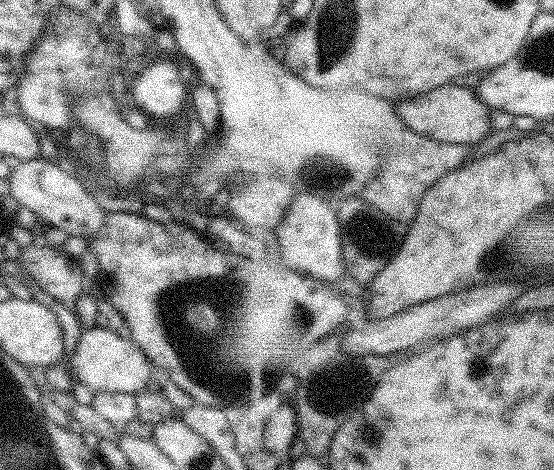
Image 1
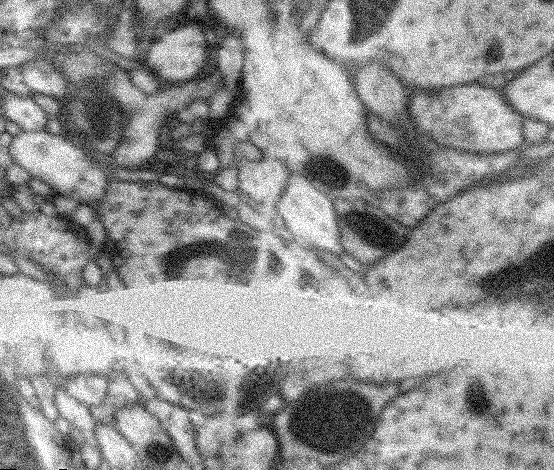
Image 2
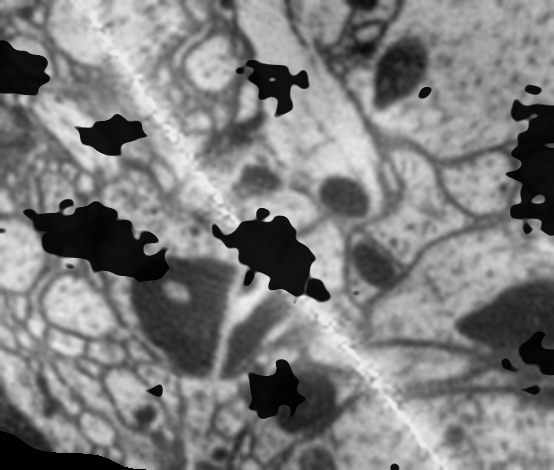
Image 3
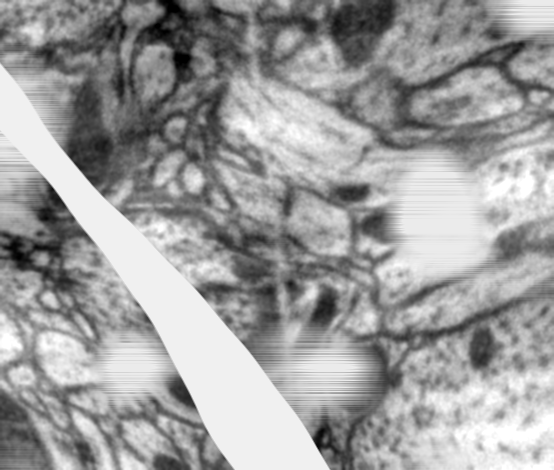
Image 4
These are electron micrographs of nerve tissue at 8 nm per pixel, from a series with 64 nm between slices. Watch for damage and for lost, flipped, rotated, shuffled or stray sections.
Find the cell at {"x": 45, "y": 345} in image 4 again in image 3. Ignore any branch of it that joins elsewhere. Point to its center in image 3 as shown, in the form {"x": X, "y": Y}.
{"x": 68, "y": 304}

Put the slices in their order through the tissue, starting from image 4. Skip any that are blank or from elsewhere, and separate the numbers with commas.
4, 2, 1, 3

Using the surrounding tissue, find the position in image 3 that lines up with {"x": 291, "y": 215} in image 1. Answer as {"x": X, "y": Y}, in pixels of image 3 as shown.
{"x": 304, "y": 228}

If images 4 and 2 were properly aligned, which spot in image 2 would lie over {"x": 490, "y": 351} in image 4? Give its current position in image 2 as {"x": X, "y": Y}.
{"x": 488, "y": 396}

